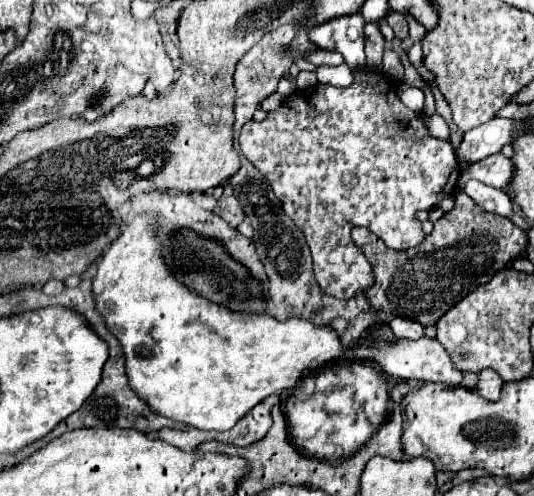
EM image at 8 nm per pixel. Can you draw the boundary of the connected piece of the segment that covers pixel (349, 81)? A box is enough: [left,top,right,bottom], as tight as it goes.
[317,63,353,87]

